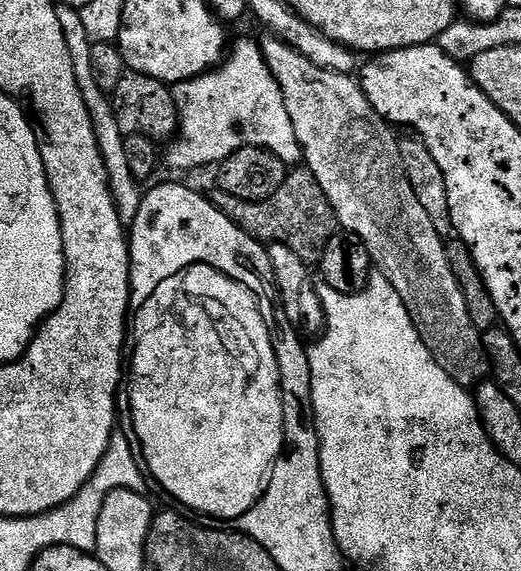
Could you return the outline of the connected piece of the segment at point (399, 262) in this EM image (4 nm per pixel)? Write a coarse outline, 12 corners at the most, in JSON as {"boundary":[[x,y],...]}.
{"boundary":[[259,46],[304,166],[462,387],[487,356],[360,82]]}

